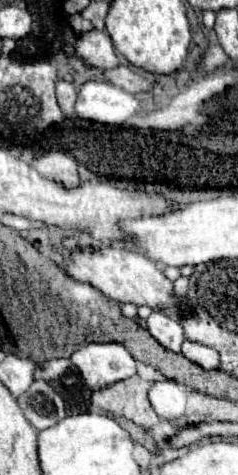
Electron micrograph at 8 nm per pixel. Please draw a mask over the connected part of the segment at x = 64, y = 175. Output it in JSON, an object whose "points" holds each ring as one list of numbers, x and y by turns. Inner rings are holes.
{"points":[[51,151,39,157,31,159,31,167,39,171,43,177,49,177,53,181,61,181,63,185,79,185,79,175,77,175,77,161,69,153,61,151]]}

